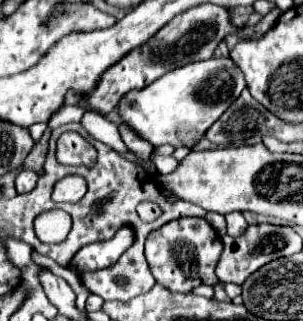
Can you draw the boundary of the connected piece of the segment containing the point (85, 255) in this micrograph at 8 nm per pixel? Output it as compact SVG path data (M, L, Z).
M122 226L112 240L106 242L96 242L84 246L72 260L70 268L74 272L86 272L86 270L98 270L98 268L108 268L112 266L124 250L134 242L134 228L132 226Z

